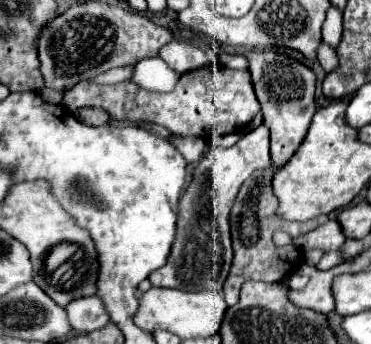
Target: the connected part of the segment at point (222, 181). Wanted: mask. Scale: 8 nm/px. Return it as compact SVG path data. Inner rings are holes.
M264 125L256 127L254 131L248 131L236 145L222 149L214 147L210 149L204 159L196 165L190 185L184 191L184 197L180 197L180 217L176 223L176 241L172 245L172 253L168 255L168 263L160 269L156 269L148 279L154 287L174 287L184 291L222 291L222 285L228 277L230 265L232 265L232 241L230 241L230 209L234 205L236 193L240 185L258 169L268 169L270 163L270 133Z

